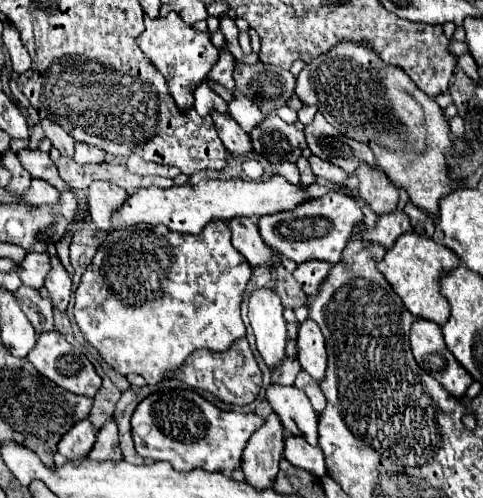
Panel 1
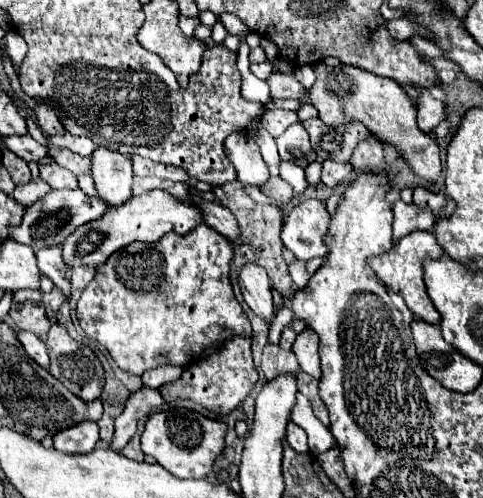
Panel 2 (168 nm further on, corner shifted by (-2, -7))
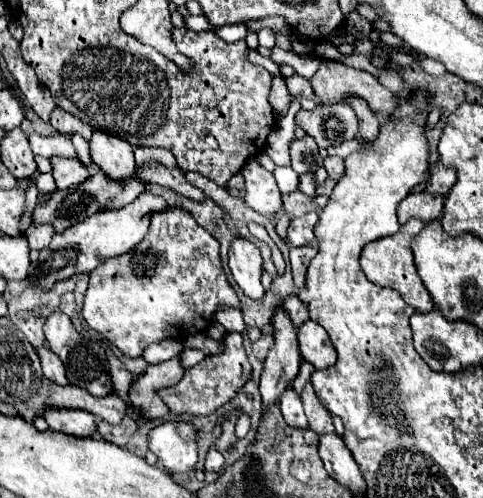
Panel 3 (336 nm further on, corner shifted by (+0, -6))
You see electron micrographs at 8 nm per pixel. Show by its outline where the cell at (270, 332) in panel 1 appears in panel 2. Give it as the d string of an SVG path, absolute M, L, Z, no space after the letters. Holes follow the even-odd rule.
M254 263L246 265L240 271L240 289L246 305L254 311L254 315L264 319L266 323L272 323L276 307L272 301L272 287L266 271Z

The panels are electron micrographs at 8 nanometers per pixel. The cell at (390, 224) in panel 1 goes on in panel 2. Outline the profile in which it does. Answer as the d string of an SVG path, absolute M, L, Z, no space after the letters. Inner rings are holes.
M396 201L392 207L394 223L392 223L392 241L400 241L404 235L412 231L430 231L436 223L430 209L418 209L416 205L406 205L402 201Z

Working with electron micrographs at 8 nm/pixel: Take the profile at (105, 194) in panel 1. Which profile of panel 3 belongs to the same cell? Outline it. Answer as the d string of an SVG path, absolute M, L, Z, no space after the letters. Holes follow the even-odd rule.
M94 130L90 140L90 154L92 162L100 166L112 180L132 178L132 172L136 170L132 144L102 130Z

